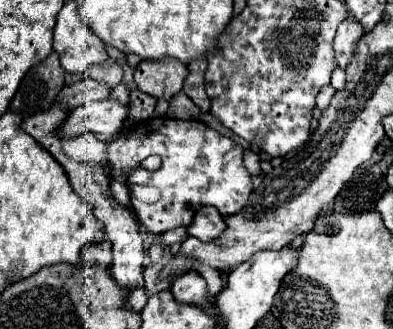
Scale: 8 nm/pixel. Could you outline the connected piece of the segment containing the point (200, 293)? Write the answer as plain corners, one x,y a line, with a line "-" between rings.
189,271
185,275
179,275
171,283
171,293
175,301
195,307
205,307
207,303
207,283
197,271

